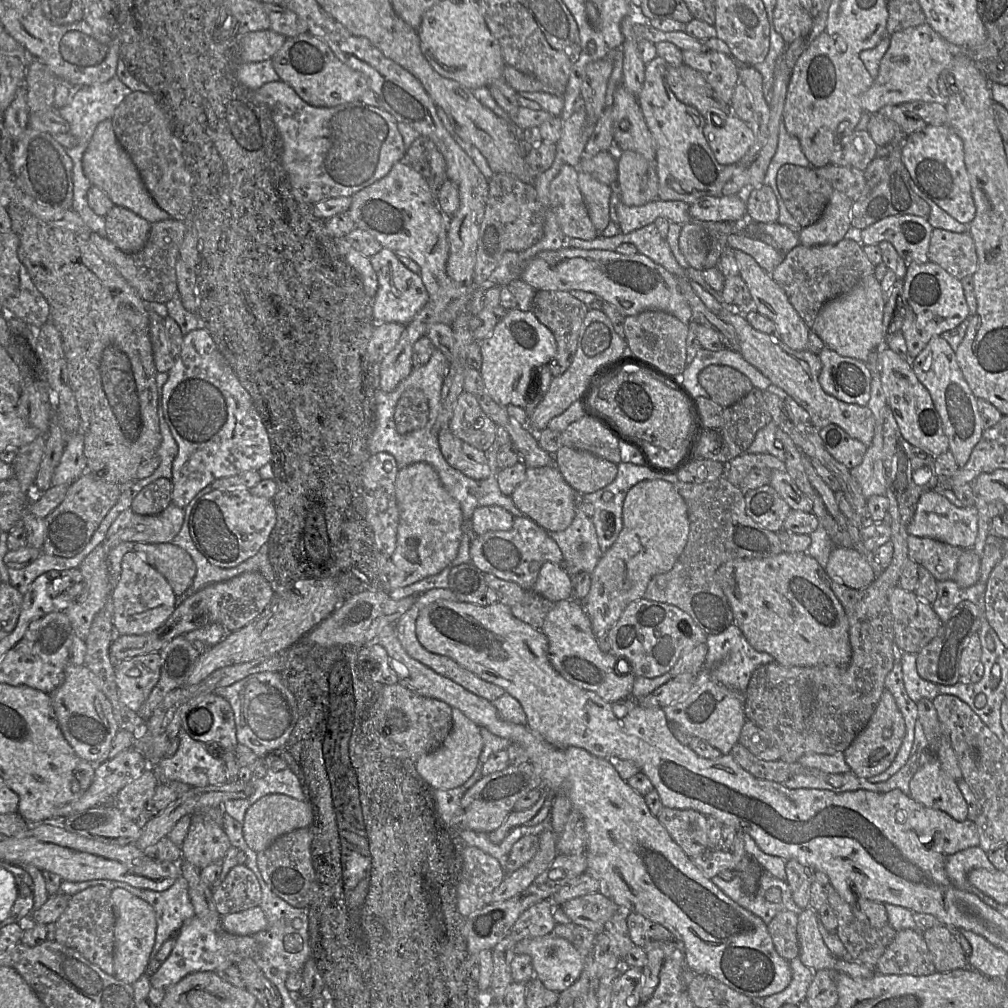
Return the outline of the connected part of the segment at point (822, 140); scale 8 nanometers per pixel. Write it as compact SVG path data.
M825 32L801 54L791 73L781 121L787 132L799 140L810 167L818 168L830 164L830 157L837 143L855 130L864 113L861 96L871 88L873 81L859 56L847 51L843 40L834 39Z

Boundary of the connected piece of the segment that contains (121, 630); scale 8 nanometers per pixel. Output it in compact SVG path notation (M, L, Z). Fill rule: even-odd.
M127 552L118 579L112 581L113 628L118 635L141 635L159 628L175 609L176 596L164 576L136 552Z

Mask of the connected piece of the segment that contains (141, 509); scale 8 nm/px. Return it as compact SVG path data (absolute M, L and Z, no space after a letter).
M159 478L145 486L133 499L131 510L138 515L157 515L172 503L172 482Z

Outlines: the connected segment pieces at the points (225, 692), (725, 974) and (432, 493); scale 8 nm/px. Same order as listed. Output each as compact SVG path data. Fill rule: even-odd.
M278 672L254 673L230 686L218 687L213 693L225 698L233 709L237 742L248 747L259 759L277 752L296 725L296 699Z
M392 623L381 625L375 642L386 650L390 667L399 684L417 694L441 700L451 708L457 708L479 727L486 728L510 743L519 744L526 750L528 761L541 777L542 788L564 793L569 798L572 809L583 816L588 836L586 872L602 883L603 890L621 910L641 914L669 930L684 952L687 969L694 974L711 976L752 1000L761 1000L779 993L789 985L792 979L790 962L777 953L767 924L730 899L702 874L692 859L672 839L657 816L652 814L645 797L620 777L609 759L596 757L579 747L556 748L532 732L527 725L504 721L492 702L467 691L411 658L401 646Z
M416 462L398 470L395 494L399 510L396 547L391 555L395 566L393 575L387 577L387 591L409 586L425 577L440 573L458 553L462 538L463 513L460 503L442 485L435 469L426 462Z

